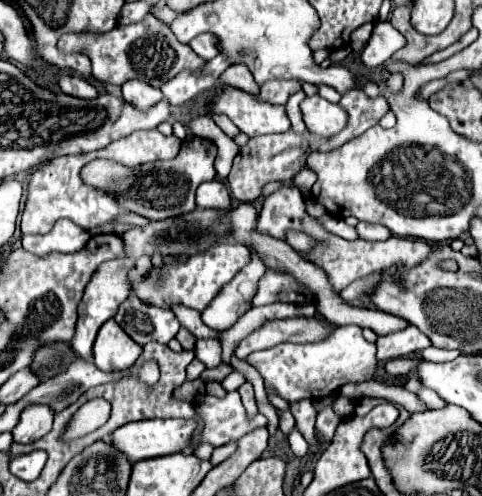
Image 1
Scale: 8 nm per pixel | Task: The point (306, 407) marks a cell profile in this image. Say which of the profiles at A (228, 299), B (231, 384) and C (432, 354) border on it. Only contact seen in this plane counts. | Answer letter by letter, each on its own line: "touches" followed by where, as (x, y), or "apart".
A: apart
B: apart
C: apart

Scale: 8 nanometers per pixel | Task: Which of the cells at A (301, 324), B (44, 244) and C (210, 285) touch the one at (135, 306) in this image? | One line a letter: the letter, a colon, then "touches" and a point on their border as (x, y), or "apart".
A: apart
B: apart
C: touches (150, 303)

